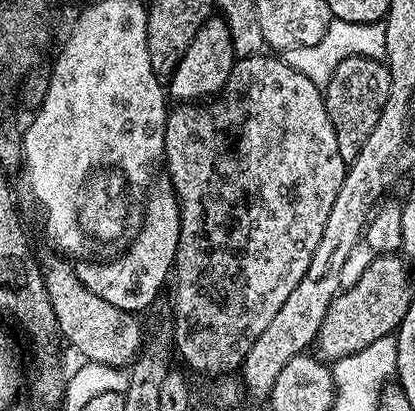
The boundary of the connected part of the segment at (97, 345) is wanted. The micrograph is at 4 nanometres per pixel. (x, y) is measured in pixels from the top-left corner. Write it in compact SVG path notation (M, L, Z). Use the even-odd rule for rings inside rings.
M62 257L54 258L58 259L50 259L44 263L42 280L56 313L61 338L67 339L83 355L83 360L129 368L144 347L144 330L138 324L139 316L124 309L116 309L116 305L108 305L108 301L96 297L80 281L73 262Z

